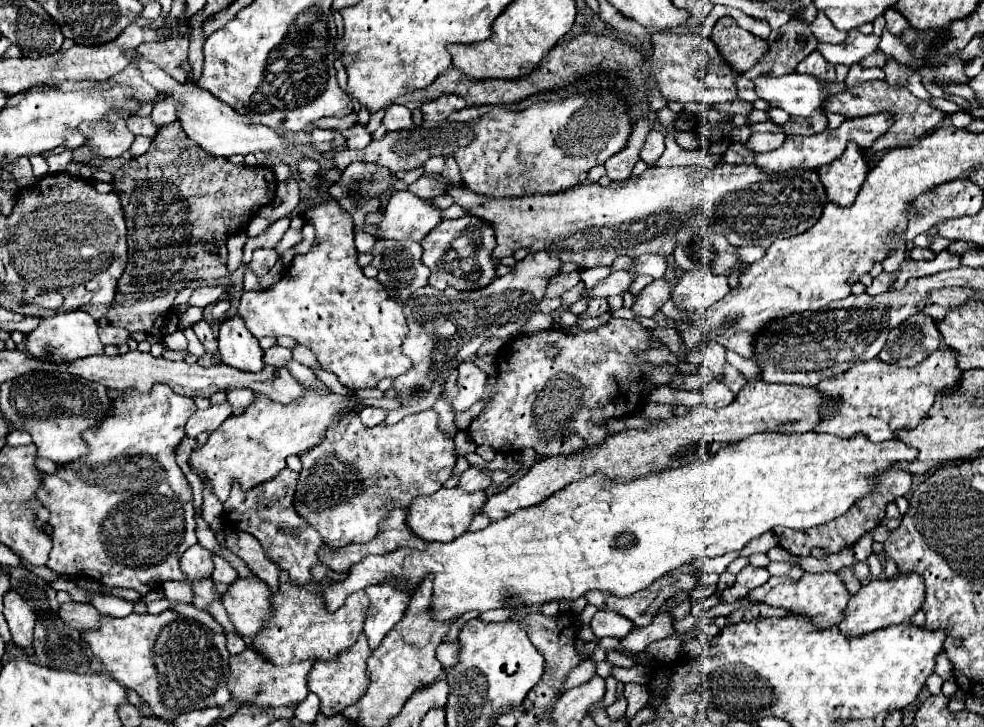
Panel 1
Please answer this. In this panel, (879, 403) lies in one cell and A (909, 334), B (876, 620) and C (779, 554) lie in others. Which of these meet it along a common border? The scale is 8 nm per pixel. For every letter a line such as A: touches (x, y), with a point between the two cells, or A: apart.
A: touches (906, 366)
B: apart
C: apart

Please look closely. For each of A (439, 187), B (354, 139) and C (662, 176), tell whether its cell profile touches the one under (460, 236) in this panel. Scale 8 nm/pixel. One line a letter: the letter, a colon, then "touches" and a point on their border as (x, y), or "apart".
A: apart
B: apart
C: touches (493, 233)

